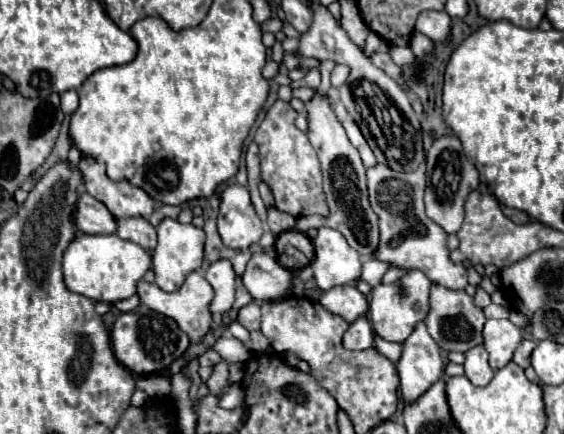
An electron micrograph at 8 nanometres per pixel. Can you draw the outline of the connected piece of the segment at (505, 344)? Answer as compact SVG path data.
M489 319L483 329L483 345L489 351L489 365L497 371L505 367L521 343L521 329L509 319Z

